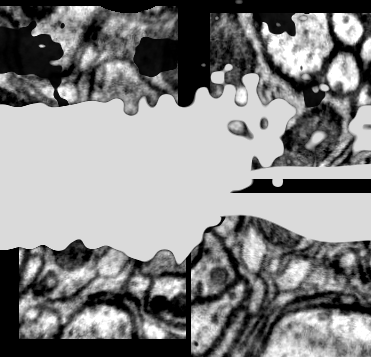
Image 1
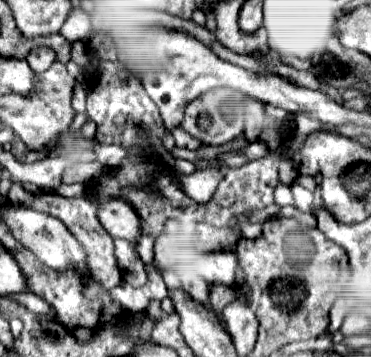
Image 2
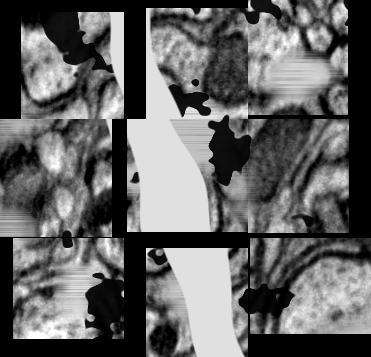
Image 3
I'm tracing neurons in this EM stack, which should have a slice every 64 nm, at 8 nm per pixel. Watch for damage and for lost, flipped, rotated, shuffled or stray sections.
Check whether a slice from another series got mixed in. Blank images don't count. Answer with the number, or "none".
2

